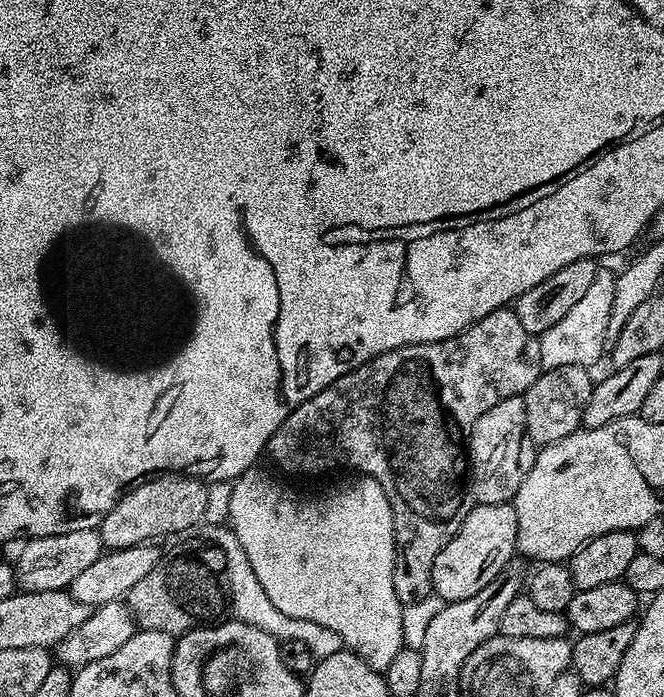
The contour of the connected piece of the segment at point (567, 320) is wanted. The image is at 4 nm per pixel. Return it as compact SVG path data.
M599 267L596 271L593 285L586 290L585 296L577 301L557 325L550 327L539 335L539 349L542 350L544 369L557 369L564 365L582 365L593 367L601 354L605 353L606 329L609 326L610 311L614 304L615 271Z

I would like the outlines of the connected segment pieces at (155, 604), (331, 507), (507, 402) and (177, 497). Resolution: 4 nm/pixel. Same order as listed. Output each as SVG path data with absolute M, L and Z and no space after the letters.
M192 540L169 556L161 555L154 570L140 579L126 597L137 629L162 630L176 638L195 628L221 623L230 612L228 562L229 557L224 556L222 549L204 540Z
M253 466L231 481L228 520L244 551L241 552L243 559L254 566L254 574L258 574L258 582L262 582L266 598L270 598L282 614L290 614L290 618L306 618L306 622L318 622L318 626L334 630L347 651L361 656L374 671L387 672L390 662L394 662L404 647L404 609L398 594L394 594L396 535L386 490L368 476L360 476L353 484L332 488L321 496L303 496L258 469Z
M511 396L486 410L474 422L468 436L470 491L476 504L506 504L515 501L522 478L534 466L537 445L526 430L526 406L523 396Z
M156 474L135 486L129 487L120 501L113 506L110 514L102 518L98 529L101 545L105 549L129 548L149 542L159 541L159 536L172 536L175 532L188 532L196 523L201 523L206 514L208 484L203 479L187 474Z

